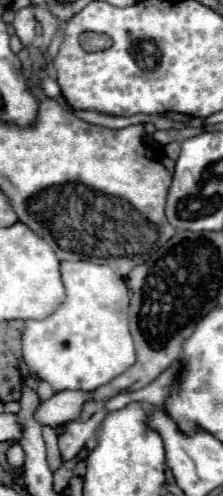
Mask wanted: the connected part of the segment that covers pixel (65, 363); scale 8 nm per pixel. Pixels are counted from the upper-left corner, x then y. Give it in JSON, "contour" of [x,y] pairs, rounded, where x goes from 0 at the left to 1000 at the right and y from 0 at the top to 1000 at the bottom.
{"contour":[[[318,526],[274,530],[274,554],[300,587],[300,603],[238,635],[193,647],[121,647],[103,671],[103,728],[166,764],[211,768],[247,788],[426,788],[480,776],[498,764],[543,756],[605,732],[605,700],[578,671],[578,591],[543,554],[525,554],[480,534],[435,534],[408,526]]]}

